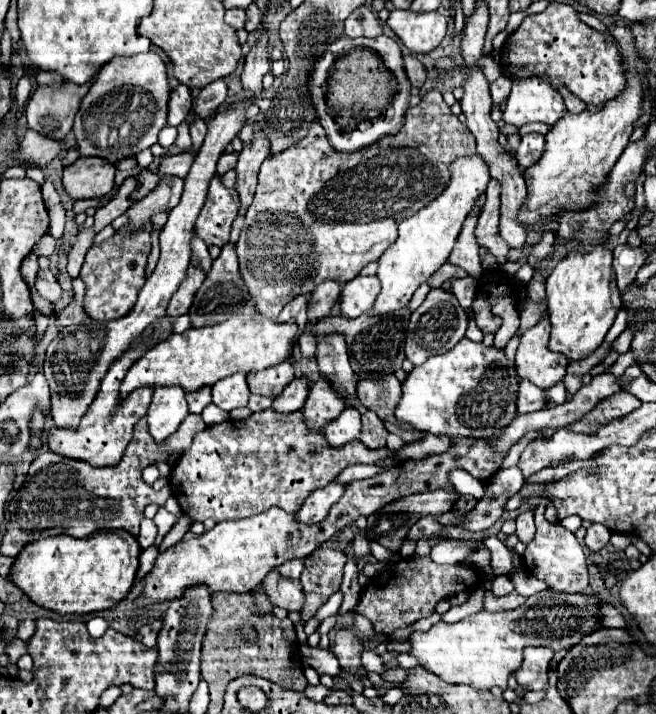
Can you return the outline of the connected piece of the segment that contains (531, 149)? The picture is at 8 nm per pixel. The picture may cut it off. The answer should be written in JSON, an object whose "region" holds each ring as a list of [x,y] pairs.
{"region":[[[526,134],[522,136],[520,148],[516,150],[516,160],[522,168],[530,168],[534,162],[538,162],[544,154],[546,140],[542,134]]]}

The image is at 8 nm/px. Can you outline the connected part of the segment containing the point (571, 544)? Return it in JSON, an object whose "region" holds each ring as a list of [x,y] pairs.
{"region":[[[544,506],[534,508],[536,514],[536,534],[532,542],[526,546],[526,552],[522,554],[524,568],[536,576],[538,580],[546,582],[548,588],[552,590],[562,590],[562,592],[586,592],[588,588],[588,564],[584,550],[578,542],[578,538],[566,530],[560,522],[552,524],[544,516]]]}

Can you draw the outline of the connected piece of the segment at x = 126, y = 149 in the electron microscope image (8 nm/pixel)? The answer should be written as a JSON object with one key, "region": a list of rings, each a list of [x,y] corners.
{"region":[[[158,52],[136,54],[130,58],[112,58],[100,68],[96,82],[82,98],[80,110],[74,120],[74,134],[82,156],[98,154],[116,164],[140,150],[150,148],[156,142],[158,132],[166,126],[170,84],[166,74],[166,62]]]}

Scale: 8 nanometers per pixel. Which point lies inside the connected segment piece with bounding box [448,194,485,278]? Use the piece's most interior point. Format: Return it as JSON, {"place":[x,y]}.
{"place":[466,253]}

